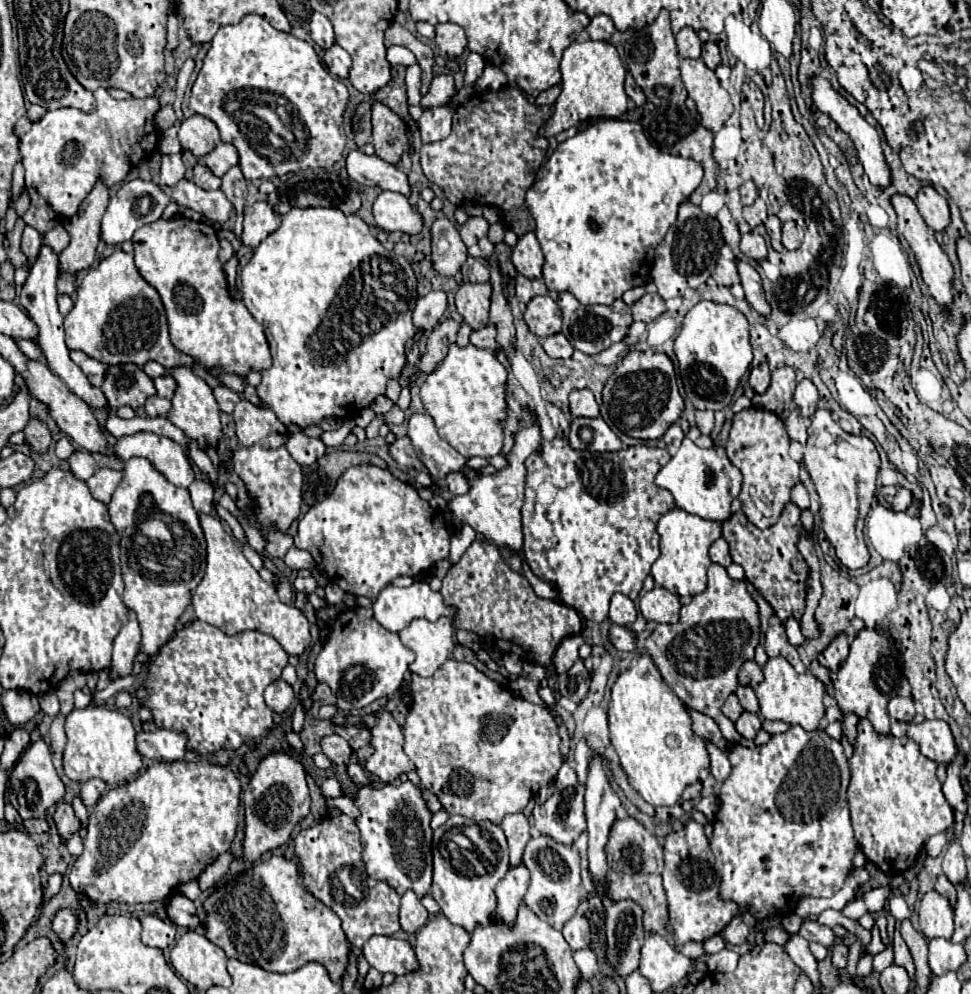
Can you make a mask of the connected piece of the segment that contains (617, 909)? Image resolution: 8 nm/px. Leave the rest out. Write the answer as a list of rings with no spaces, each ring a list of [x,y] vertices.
[[[631,899],[607,901],[607,957],[619,977],[627,977],[639,965],[639,949],[645,939],[643,911]]]

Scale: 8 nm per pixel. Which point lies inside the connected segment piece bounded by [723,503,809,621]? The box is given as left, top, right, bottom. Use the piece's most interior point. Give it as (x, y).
(773, 565)

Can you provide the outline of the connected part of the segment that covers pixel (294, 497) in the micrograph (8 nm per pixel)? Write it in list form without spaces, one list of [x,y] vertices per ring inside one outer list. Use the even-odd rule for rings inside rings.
[[[261,445],[243,447],[233,453],[233,469],[243,479],[249,497],[253,499],[253,507],[257,507],[257,523],[265,523],[277,527],[277,531],[285,531],[291,523],[301,515],[303,505],[303,469],[289,455],[285,445],[277,449],[265,449]]]

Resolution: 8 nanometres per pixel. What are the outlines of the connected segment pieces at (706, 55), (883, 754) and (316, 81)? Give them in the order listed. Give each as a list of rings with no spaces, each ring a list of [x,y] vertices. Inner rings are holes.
[[[707,41],[707,43],[703,43],[701,59],[703,59],[703,63],[705,63],[709,69],[715,69],[715,67],[721,63],[719,47],[717,47],[717,43],[715,43],[715,41]]]
[[[861,719],[849,767],[851,783],[847,799],[859,849],[881,871],[889,875],[905,873],[915,863],[925,841],[955,823],[953,809],[935,775],[937,765],[921,755],[913,739],[879,735],[867,719]]]
[[[247,15],[237,25],[225,25],[217,31],[217,35],[211,41],[211,49],[207,51],[203,59],[203,67],[197,75],[197,81],[191,89],[189,107],[211,119],[221,133],[221,141],[233,143],[239,151],[239,167],[245,175],[245,179],[269,179],[277,175],[285,175],[291,171],[301,169],[331,169],[343,155],[345,149],[345,133],[341,127],[341,117],[347,105],[349,93],[347,87],[333,79],[325,67],[319,61],[319,55],[315,53],[313,45],[293,37],[291,33],[279,33],[275,31],[263,17],[259,15]],[[253,107],[269,107],[277,113],[283,127],[293,135],[289,139],[283,139],[281,147],[275,147],[269,139],[271,127],[263,127],[259,117],[253,113]]]

